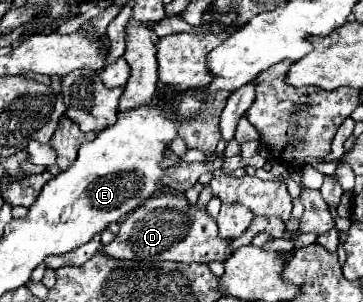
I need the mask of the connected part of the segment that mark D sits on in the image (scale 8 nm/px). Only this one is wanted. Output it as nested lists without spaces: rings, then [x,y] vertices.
[[[160,194],[158,198],[150,198],[150,202],[144,202],[142,208],[134,210],[130,218],[126,218],[120,224],[118,236],[102,246],[102,254],[108,258],[118,260],[148,260],[148,262],[162,262],[162,260],[174,260],[174,262],[210,262],[210,260],[226,260],[230,256],[228,252],[230,240],[218,238],[216,222],[206,214],[204,208],[196,208],[194,204],[188,204],[186,198],[176,194]]]

